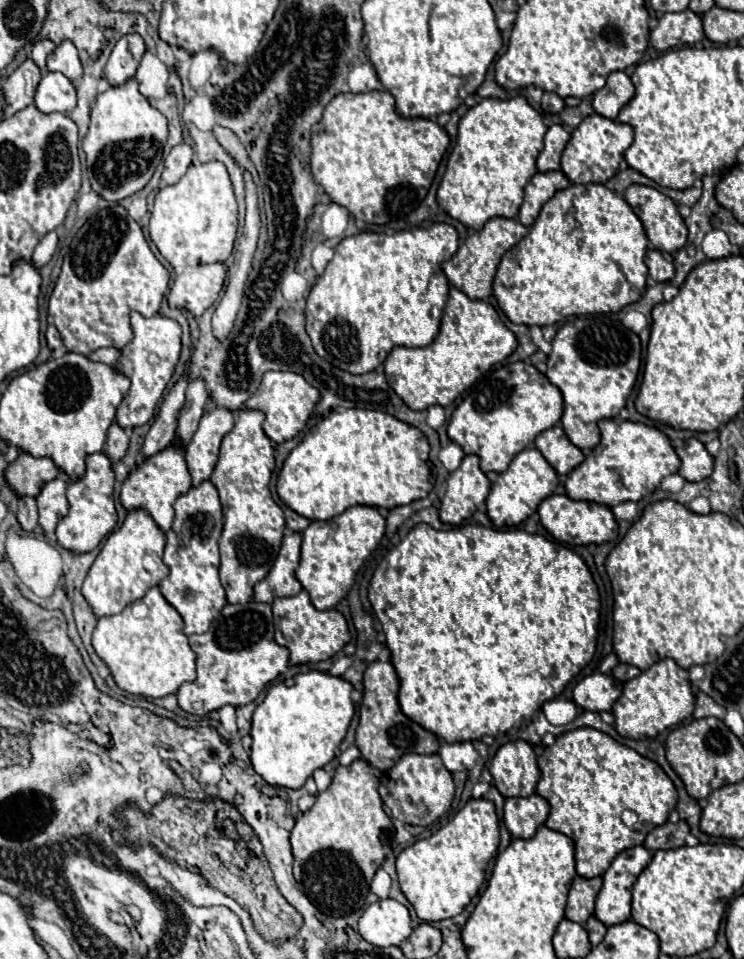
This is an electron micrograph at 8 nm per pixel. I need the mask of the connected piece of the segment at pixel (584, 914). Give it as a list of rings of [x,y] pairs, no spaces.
[[[577,876],[573,880],[573,886],[569,890],[569,898],[567,898],[567,908],[565,908],[565,918],[577,922],[577,924],[585,924],[587,918],[593,914],[595,908],[595,898],[601,890],[603,880],[597,878],[581,878]]]

